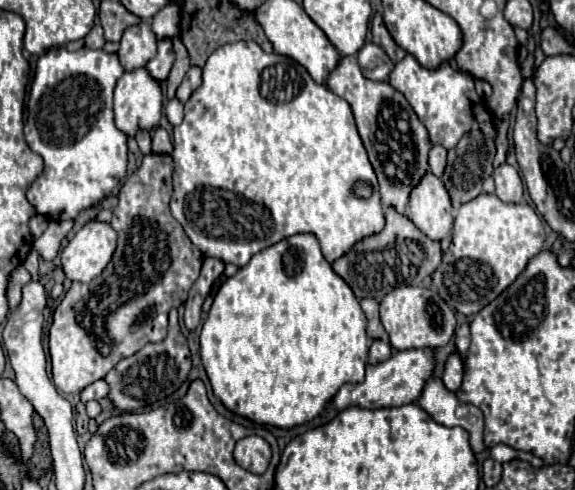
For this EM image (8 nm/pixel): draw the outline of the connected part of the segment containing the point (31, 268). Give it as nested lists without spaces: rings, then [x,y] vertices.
[[[34,248],[28,252],[28,256],[26,256],[26,260],[22,262],[22,266],[32,274],[34,280],[40,278],[40,276],[38,276],[38,252],[36,252]]]

